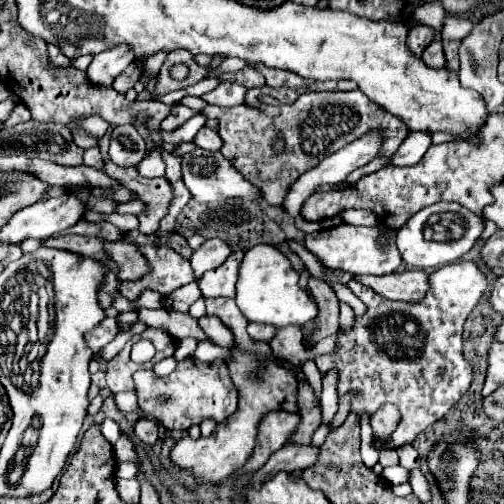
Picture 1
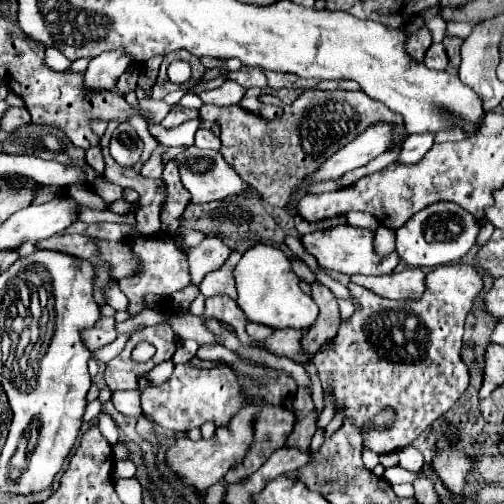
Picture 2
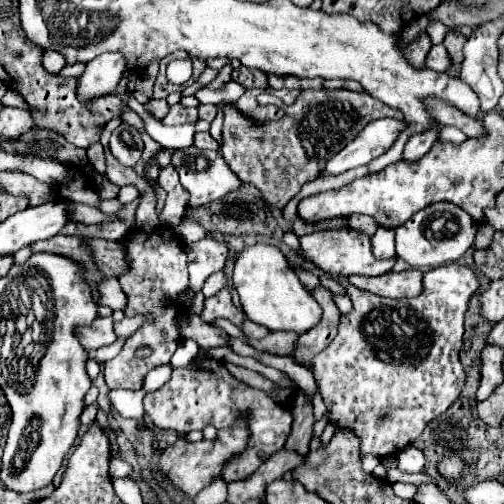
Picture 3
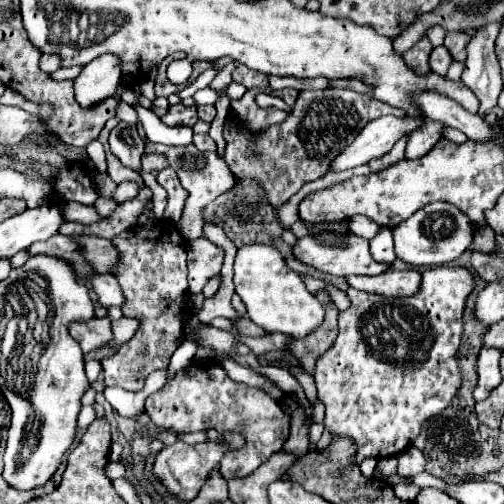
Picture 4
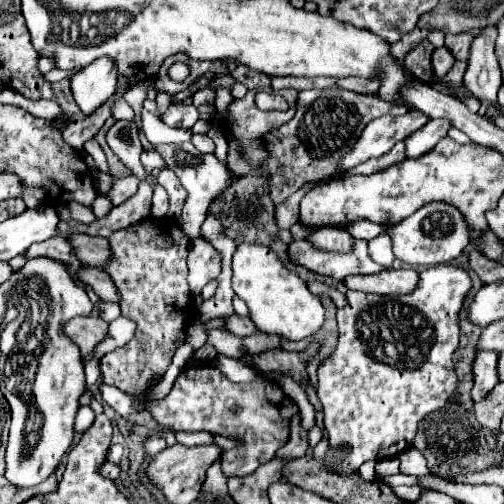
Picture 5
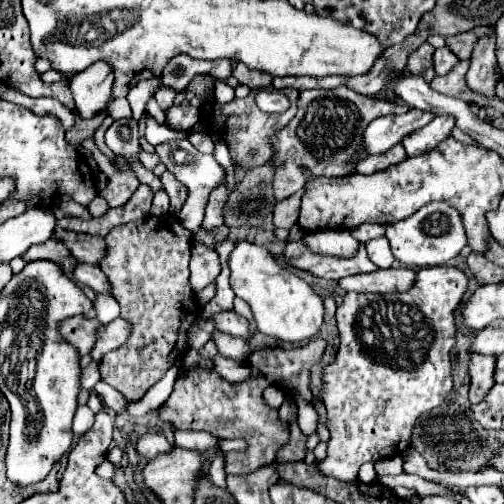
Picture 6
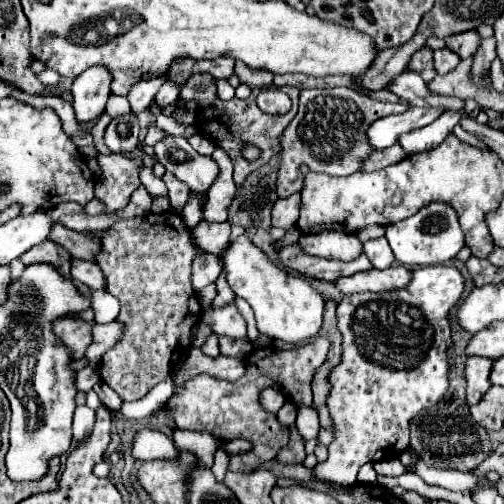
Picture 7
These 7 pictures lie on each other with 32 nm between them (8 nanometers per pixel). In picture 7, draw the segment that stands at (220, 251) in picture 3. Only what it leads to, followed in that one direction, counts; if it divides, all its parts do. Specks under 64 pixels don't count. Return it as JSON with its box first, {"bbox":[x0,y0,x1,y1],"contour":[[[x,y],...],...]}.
{"bbox":[192,252,222,292],"contour":[[[208,252],[198,256],[192,264],[192,284],[194,284],[196,292],[200,292],[208,284],[214,284],[218,280],[220,272],[222,272],[222,264],[220,264],[218,256],[208,254]]]}

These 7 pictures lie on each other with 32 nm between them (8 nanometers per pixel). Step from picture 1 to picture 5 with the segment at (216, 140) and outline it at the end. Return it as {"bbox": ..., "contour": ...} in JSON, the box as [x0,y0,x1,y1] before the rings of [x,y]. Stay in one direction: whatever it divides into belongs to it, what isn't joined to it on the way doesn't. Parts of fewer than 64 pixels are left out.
{"bbox":[192,134,214,152],"contour":[[[192,134],[192,144],[200,152],[214,152],[214,142],[206,134]]]}

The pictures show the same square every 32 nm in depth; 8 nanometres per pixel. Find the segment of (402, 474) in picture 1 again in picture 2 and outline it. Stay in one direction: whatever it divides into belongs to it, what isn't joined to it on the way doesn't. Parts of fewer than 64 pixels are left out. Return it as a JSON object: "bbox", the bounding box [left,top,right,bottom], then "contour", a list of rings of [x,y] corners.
{"bbox":[384,466,418,484],"contour":[[[392,466],[392,468],[386,468],[386,474],[384,478],[390,482],[390,484],[402,484],[402,482],[414,482],[418,478],[418,474],[414,472],[408,472],[408,470],[402,470],[400,466]]]}

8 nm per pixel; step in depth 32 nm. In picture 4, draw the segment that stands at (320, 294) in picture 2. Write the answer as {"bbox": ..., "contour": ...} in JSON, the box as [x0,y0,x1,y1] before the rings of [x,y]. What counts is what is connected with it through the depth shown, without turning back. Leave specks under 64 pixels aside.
{"bbox":[288,292,338,376],"contour":[[[318,292],[316,298],[320,300],[320,304],[326,310],[324,324],[316,332],[312,332],[312,336],[306,336],[304,340],[290,340],[288,342],[288,350],[300,358],[300,362],[304,364],[304,370],[310,376],[314,376],[316,360],[324,352],[330,350],[330,346],[334,344],[334,340],[338,336],[338,308],[332,304],[332,300],[326,292]]]}

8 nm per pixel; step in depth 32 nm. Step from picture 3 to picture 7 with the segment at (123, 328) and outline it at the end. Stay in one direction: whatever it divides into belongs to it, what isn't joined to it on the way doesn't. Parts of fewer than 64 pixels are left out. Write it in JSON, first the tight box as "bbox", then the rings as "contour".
{"bbox":[86,320,122,364],"contour":[[[118,320],[110,324],[94,324],[92,326],[92,344],[86,350],[86,358],[90,364],[98,364],[102,354],[110,350],[122,336],[122,324]]]}

